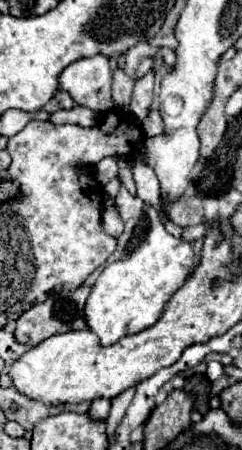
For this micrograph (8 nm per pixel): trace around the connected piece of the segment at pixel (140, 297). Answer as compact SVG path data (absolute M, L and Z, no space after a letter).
M152 220L146 240L126 260L108 264L102 270L102 274L98 276L96 284L92 286L84 312L86 312L86 322L88 322L90 330L98 334L100 344L102 346L116 344L120 338L124 338L128 334L138 334L144 328L150 328L152 324L156 324L160 320L170 296L184 284L184 278L192 272L192 266L194 266L192 258L194 258L194 250L192 250L190 242L186 242L182 238L174 238L170 232L164 230L164 224L160 220Z

